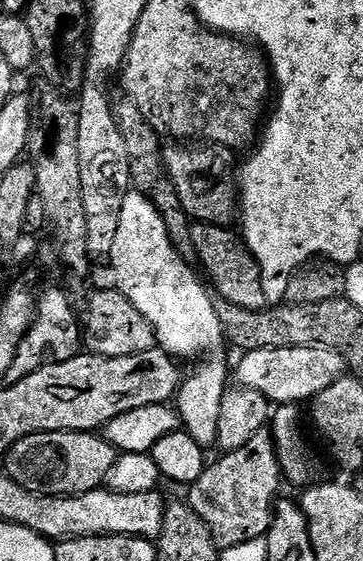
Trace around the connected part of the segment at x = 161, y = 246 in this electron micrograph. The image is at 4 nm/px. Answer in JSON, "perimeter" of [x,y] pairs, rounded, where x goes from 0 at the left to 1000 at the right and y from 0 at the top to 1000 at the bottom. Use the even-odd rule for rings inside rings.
{"perimeter":[[[364,344],[344,351],[303,469],[317,481],[314,510],[410,576],[427,590],[427,610],[446,624],[493,643],[537,640],[545,633],[581,638],[518,676],[512,670],[488,699],[488,731],[501,759],[562,800],[579,799],[592,790],[614,699],[631,690],[625,654],[603,635],[620,620],[609,572],[598,572],[584,520],[556,496],[548,499],[526,485],[534,483],[529,471],[493,456],[493,446],[477,439],[455,408],[455,394],[444,394],[444,383],[399,348]]]}

